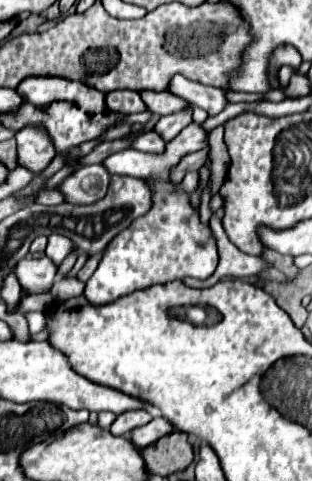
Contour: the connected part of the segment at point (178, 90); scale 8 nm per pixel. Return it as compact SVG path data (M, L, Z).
M182 75L172 77L172 87L168 87L174 95L184 97L188 103L202 107L208 115L218 115L228 105L228 91L230 89L218 89L218 87L204 87L202 83L192 83L184 79Z

